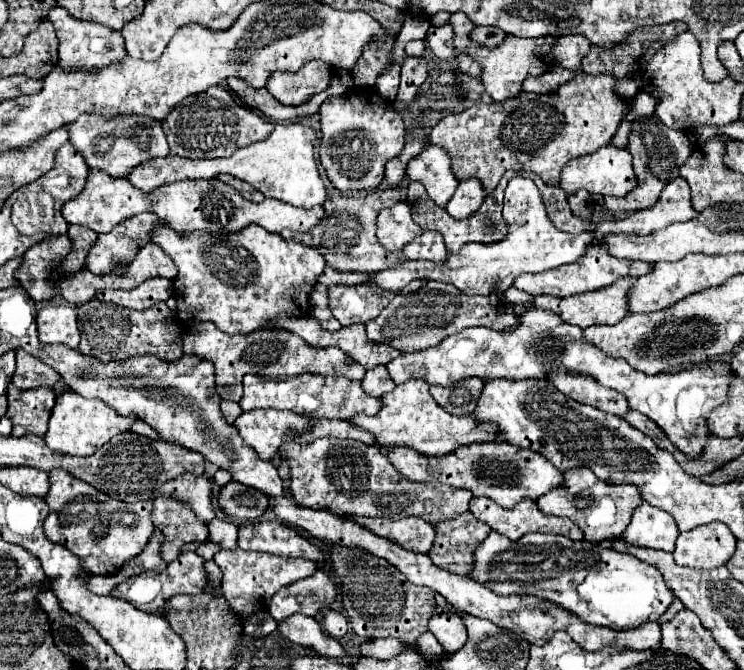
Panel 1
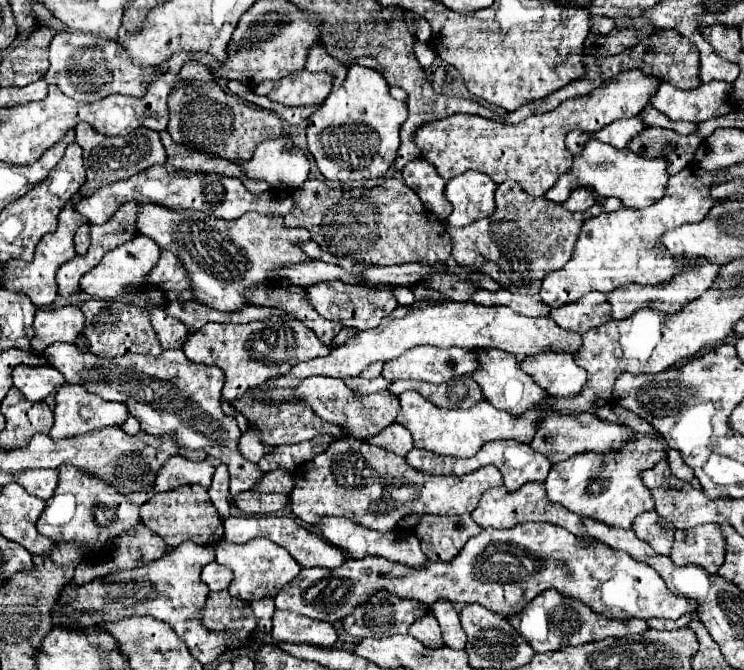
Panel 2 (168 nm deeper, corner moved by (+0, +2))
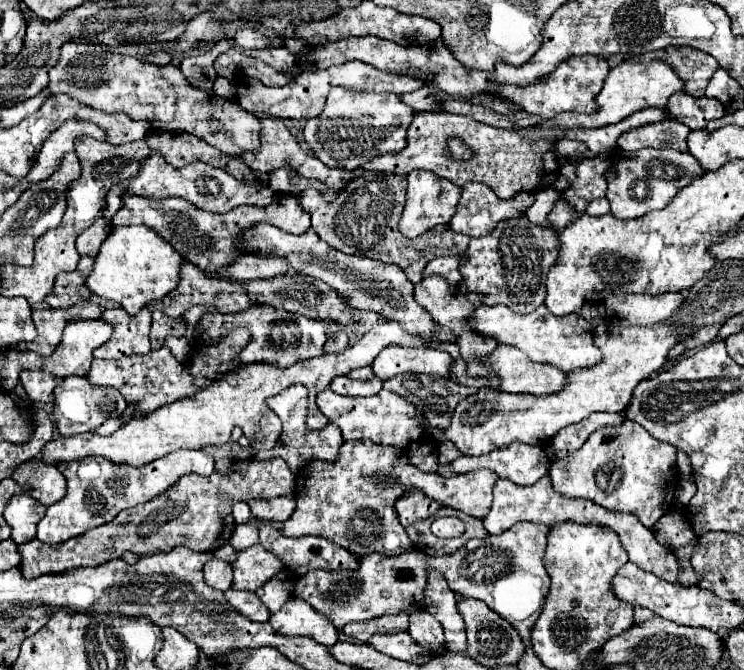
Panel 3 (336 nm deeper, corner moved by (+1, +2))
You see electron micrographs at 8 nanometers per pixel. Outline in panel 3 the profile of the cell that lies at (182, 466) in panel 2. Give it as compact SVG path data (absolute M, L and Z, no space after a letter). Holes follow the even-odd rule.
M201 449L201 451L175 451L173 455L155 459L153 463L143 467L113 463L111 459L105 457L87 457L81 461L61 461L57 469L67 479L67 493L61 501L53 503L47 509L47 515L37 525L37 539L49 545L63 543L67 539L83 535L89 529L109 523L111 519L117 517L119 511L145 503L155 495L167 491L185 473L211 475L215 471L215 459Z

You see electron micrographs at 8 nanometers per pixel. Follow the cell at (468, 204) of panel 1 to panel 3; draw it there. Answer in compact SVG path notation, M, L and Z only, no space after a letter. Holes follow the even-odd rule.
M467 183L463 187L461 201L457 205L457 213L455 213L455 217L451 219L449 225L455 233L463 233L463 235L469 235L469 237L483 237L483 235L491 233L497 227L499 221L525 215L529 205L533 205L533 199L535 199L533 193L521 191L521 193L513 195L511 199L503 201L503 199L497 199L497 195L493 195L493 191L489 191L489 187L485 187L483 183Z

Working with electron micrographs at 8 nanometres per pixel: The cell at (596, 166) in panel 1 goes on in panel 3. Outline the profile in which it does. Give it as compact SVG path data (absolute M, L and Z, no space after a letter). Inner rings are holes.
M615 149L611 157L613 167L617 167L617 179L609 181L607 199L611 203L611 215L617 219L637 219L649 211L665 207L677 191L687 187L695 177L705 175L705 169L689 151L673 149L641 149L641 151L621 151Z

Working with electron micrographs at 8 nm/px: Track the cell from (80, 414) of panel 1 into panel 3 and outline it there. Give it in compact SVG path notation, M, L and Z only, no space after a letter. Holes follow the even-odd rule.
M67 375L57 385L53 417L55 417L59 433L63 437L71 437L71 435L77 435L77 433L93 431L111 417L121 417L125 407L127 407L127 401L123 399L123 395L117 389L113 389L113 387L95 387L95 385L89 383L87 377Z

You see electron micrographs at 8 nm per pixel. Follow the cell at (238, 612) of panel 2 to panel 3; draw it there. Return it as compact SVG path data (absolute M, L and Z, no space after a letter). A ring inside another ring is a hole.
M229 589L225 591L225 599L231 603L233 609L237 609L239 613L243 613L249 619L255 621L269 621L271 613L269 609L261 603L261 599L251 593L251 591L237 591L237 589Z

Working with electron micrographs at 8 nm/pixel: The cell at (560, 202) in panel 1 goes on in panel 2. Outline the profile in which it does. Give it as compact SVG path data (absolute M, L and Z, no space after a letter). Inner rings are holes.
M508 179L498 185L496 209L486 219L478 219L466 227L452 227L438 215L430 217L446 227L452 239L452 257L458 265L482 267L482 271L498 281L504 289L532 295L538 291L546 273L560 269L570 259L584 221L600 213L600 203L594 203L594 207L584 213L570 213L546 197L528 195L518 183ZM530 219L538 219L542 227L534 231Z

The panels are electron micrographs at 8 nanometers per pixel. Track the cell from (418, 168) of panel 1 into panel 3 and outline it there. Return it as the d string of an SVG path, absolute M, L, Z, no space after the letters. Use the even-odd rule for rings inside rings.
M411 171L407 175L407 181L409 181L407 201L405 201L405 209L401 213L401 219L399 219L399 231L405 237L413 239L413 237L419 237L425 231L429 231L431 227L447 225L451 221L451 217L455 215L457 203L461 199L461 187L457 187L451 181L441 179L429 171Z

